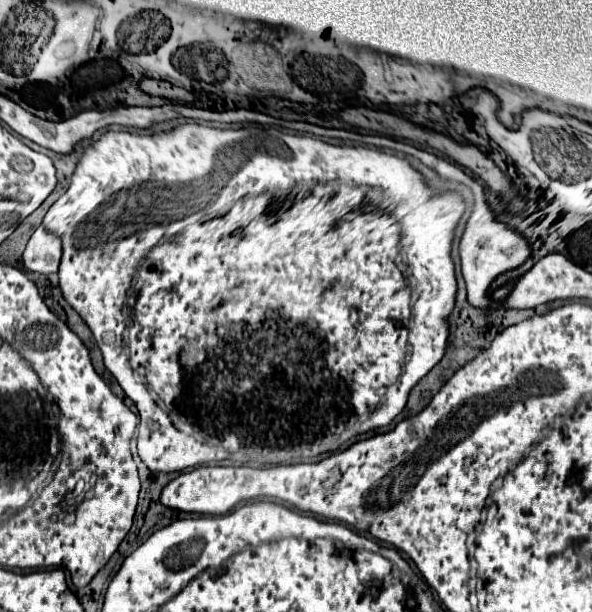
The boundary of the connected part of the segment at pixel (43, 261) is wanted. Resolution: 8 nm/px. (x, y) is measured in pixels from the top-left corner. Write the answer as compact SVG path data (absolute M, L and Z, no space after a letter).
M38 226L24 250L24 256L22 256L24 266L30 272L54 274L54 272L58 272L60 258L62 258L60 238L52 232L48 232L44 226Z

